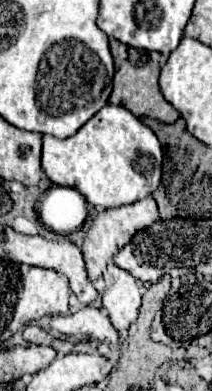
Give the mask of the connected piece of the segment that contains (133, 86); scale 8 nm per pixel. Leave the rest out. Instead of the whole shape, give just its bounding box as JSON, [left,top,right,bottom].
[109,36,179,124]

